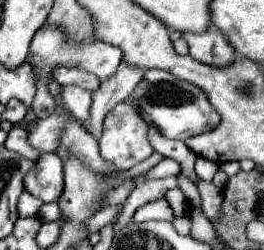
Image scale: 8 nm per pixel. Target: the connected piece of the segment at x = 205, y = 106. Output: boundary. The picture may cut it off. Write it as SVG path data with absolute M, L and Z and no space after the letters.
M147 69L135 91L131 93L133 103L139 107L141 113L149 117L149 121L169 139L181 139L185 141L187 137L205 133L215 129L219 123L219 115L207 101L207 97L201 93L201 89L195 89L195 85L175 79L167 71L159 69Z

